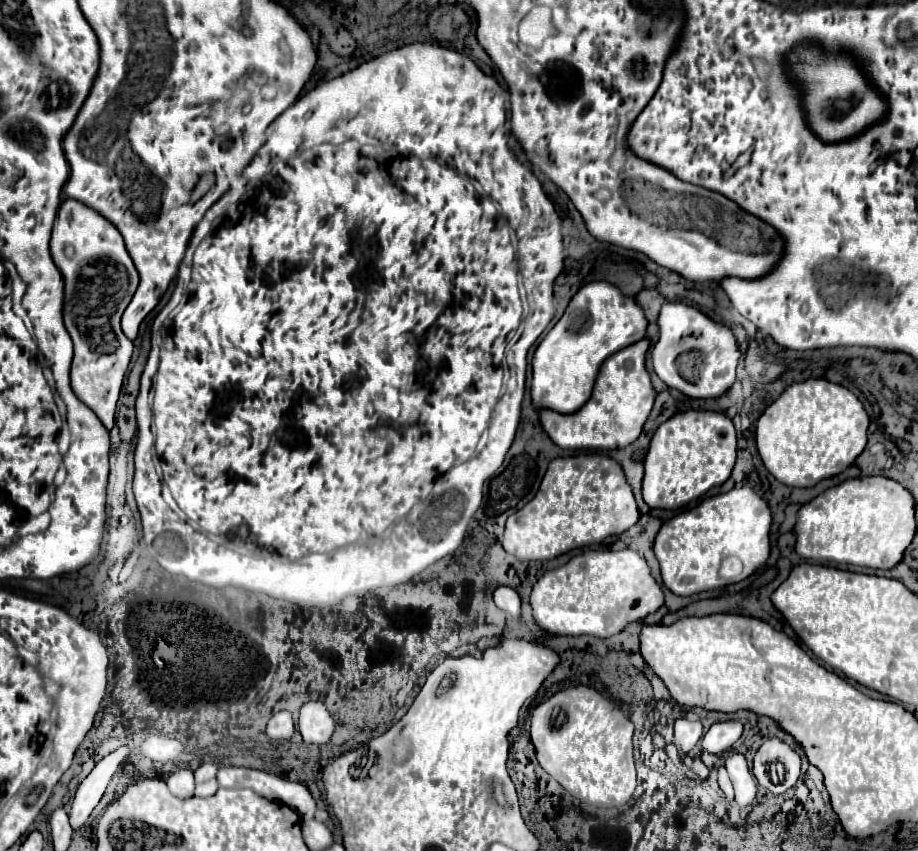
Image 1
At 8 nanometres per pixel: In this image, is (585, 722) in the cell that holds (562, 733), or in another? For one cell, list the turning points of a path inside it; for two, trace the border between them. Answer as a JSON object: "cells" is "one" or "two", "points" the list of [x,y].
{"cells":"one","points":[[573,726]]}

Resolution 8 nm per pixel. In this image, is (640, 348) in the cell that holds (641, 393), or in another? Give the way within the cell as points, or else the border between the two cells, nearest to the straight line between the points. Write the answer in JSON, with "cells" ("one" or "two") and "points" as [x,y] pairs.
{"cells":"one","points":[[635,390]]}

